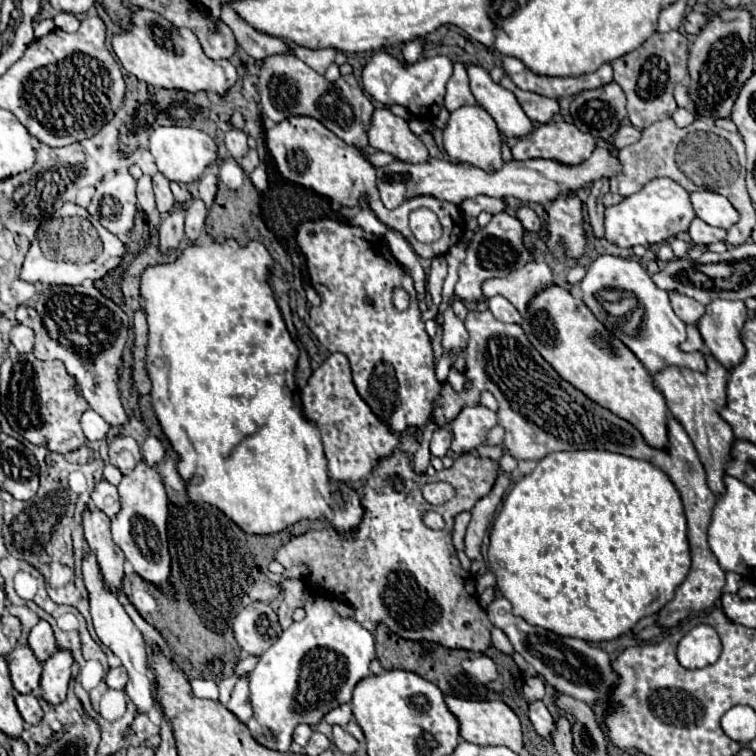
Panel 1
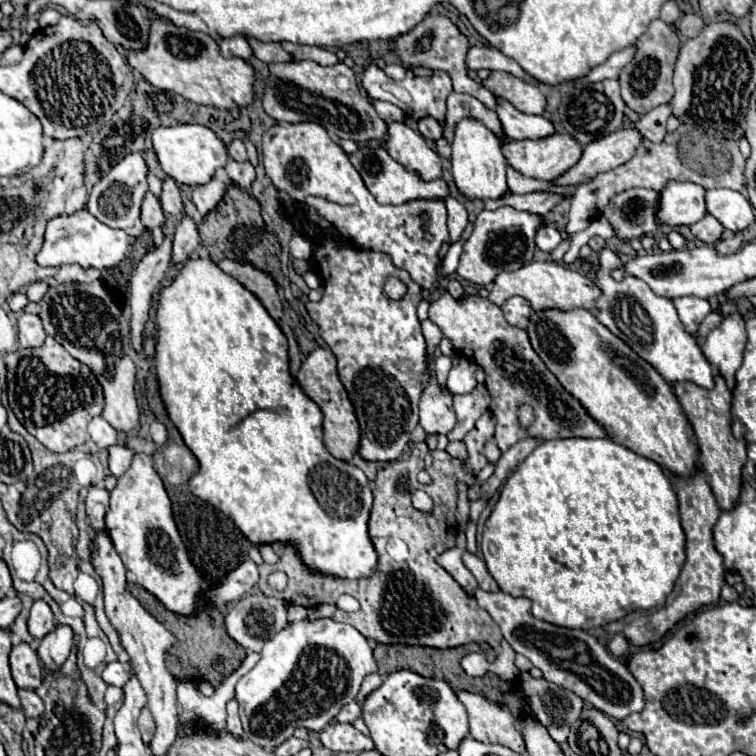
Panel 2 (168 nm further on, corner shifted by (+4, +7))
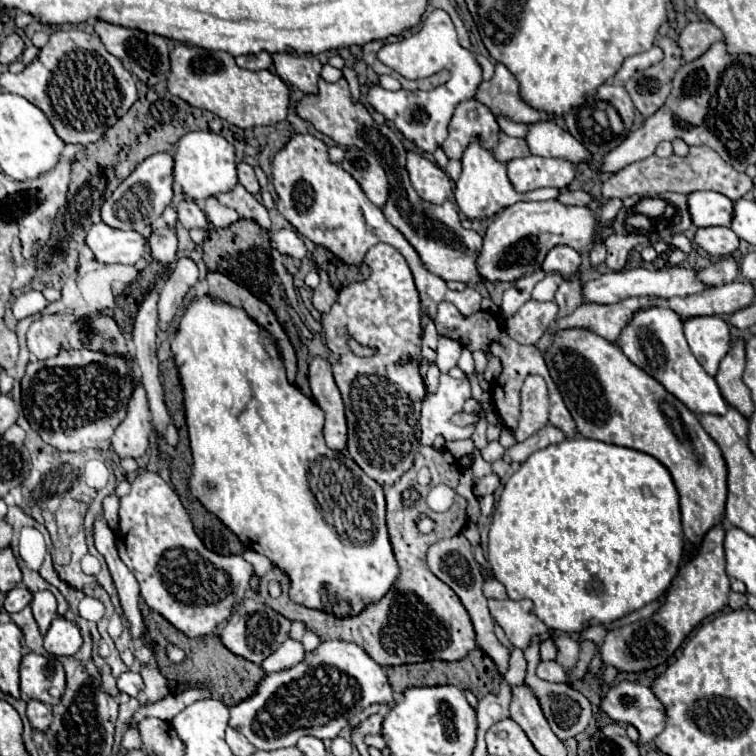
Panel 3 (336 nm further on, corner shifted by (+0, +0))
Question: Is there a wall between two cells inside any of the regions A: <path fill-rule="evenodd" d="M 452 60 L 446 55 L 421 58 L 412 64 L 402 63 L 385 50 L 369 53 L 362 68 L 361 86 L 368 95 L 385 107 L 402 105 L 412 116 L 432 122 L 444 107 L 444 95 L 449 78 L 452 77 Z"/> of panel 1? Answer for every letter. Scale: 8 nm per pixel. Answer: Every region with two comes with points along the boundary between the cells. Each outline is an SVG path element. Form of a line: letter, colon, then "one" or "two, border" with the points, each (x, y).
A: one

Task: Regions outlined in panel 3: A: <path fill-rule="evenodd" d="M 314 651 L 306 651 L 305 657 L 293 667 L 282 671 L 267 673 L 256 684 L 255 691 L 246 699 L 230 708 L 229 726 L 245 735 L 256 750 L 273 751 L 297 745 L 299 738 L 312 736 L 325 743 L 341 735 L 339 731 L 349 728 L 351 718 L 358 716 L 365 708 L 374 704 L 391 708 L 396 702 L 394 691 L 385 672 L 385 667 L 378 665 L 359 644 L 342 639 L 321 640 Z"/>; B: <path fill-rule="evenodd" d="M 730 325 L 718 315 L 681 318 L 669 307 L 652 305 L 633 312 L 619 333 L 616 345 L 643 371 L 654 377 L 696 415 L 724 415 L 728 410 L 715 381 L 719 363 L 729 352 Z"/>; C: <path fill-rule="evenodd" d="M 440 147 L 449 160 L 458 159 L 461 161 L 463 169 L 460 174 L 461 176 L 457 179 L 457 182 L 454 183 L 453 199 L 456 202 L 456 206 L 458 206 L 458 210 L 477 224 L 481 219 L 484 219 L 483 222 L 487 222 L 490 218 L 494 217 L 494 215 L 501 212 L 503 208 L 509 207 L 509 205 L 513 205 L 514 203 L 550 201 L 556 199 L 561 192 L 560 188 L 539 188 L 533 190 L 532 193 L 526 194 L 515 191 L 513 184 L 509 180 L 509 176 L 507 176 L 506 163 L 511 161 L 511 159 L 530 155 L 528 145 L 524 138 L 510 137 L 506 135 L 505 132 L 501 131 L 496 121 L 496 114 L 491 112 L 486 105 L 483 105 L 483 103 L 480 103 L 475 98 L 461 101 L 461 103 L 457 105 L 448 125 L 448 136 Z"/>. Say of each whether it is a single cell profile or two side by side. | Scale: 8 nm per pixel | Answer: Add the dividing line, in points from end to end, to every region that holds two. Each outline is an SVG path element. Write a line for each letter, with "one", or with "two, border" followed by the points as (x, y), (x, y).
A: one
B: two, border (682, 318), (683, 334), (690, 352), (714, 376)
C: two, border (460, 159), (464, 149), (473, 140), (477, 139), (496, 158), (505, 163)

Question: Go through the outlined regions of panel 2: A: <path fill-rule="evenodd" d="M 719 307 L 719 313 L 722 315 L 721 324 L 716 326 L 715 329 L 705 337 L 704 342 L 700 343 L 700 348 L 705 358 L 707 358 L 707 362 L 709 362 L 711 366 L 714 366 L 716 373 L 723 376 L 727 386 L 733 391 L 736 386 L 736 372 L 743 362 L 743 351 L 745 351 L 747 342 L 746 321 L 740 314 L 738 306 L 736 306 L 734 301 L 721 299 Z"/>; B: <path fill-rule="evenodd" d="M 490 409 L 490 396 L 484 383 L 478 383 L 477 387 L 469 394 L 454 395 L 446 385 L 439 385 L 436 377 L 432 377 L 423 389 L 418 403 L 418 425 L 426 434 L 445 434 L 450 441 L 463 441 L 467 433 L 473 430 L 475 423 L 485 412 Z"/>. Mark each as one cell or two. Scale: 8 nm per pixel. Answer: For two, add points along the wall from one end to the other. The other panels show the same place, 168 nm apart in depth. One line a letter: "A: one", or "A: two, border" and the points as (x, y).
A: one
B: two, border (453, 394), (452, 404), (456, 421), (448, 434)

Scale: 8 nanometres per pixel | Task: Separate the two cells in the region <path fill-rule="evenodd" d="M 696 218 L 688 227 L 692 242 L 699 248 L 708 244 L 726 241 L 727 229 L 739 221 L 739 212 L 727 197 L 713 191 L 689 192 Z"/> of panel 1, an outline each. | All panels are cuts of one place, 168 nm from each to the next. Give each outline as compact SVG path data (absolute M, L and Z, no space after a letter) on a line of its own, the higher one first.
M699 190L689 192L689 198L696 218L707 225L727 230L739 221L739 212L734 209L729 199L720 193Z
M694 218L688 227L692 242L699 248L704 248L708 244L726 241L727 231L720 227L707 225L703 220Z

